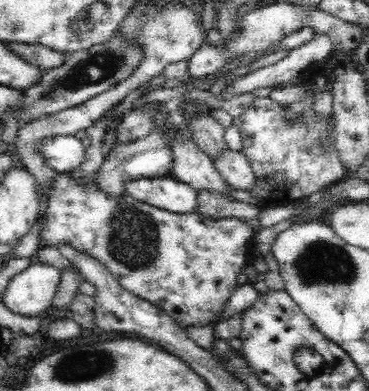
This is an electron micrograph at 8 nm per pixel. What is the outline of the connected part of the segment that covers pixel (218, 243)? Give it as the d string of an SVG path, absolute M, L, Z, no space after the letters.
M165 79L157 87L139 86L128 93L124 100L113 106L107 113L103 113L97 121L93 121L86 131L90 145L86 147L86 157L69 173L60 173L52 182L52 190L48 197L46 221L43 223L39 234L31 237L39 241L42 247L71 246L71 248L90 255L100 261L114 276L115 279L131 294L137 298L152 303L161 309L175 324L181 328L215 327L220 314L224 311L226 303L233 296L234 291L240 287L238 279L249 263L257 262L253 249L254 239L261 228L256 228L255 223L247 222L235 217L213 219L201 215L196 211L191 213L171 213L164 209L156 208L147 202L135 201L127 194L111 198L93 185L93 175L103 163L101 143L106 130L113 127L115 121L126 112L130 112L136 100L159 88L173 88L183 83L177 79Z

